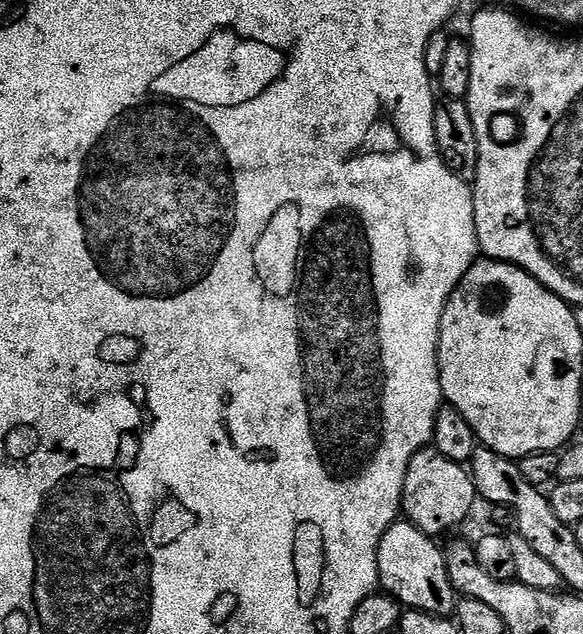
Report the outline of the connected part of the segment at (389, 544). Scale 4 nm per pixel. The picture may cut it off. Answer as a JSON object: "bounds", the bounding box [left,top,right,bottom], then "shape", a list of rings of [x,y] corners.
{"bounds":[378,523,458,617],"shape":[[[392,523],[378,545],[379,586],[397,599],[401,608],[448,617],[456,610],[458,596],[450,581],[448,556],[436,543],[433,536],[422,533],[412,523]]]}

